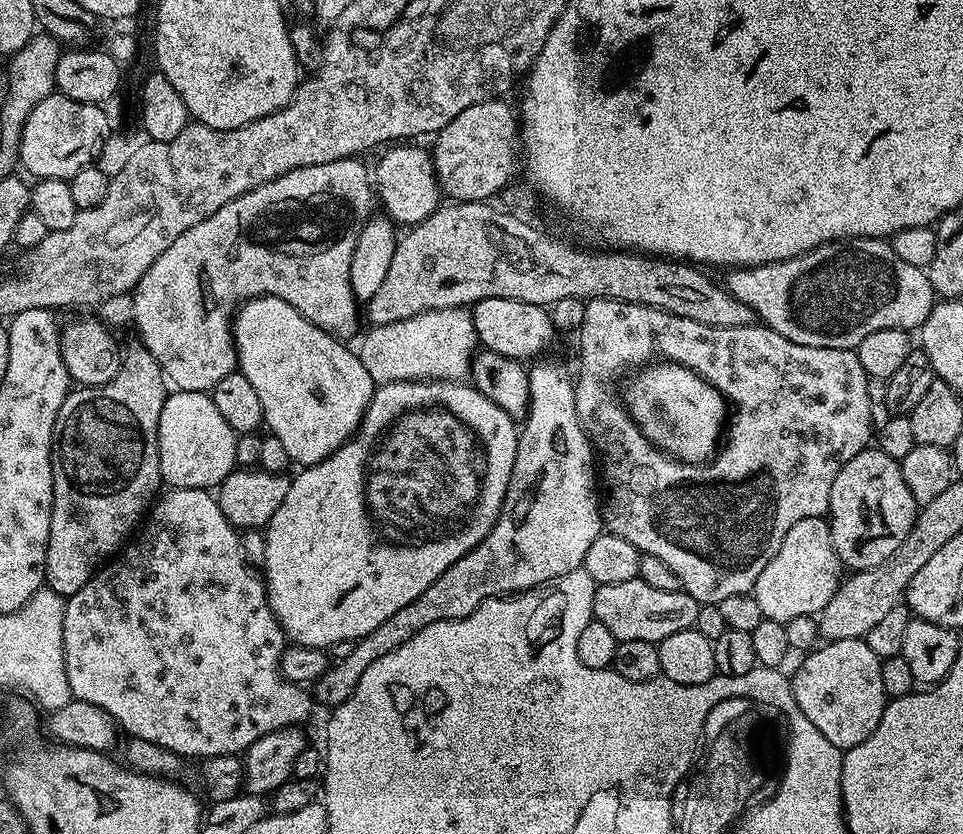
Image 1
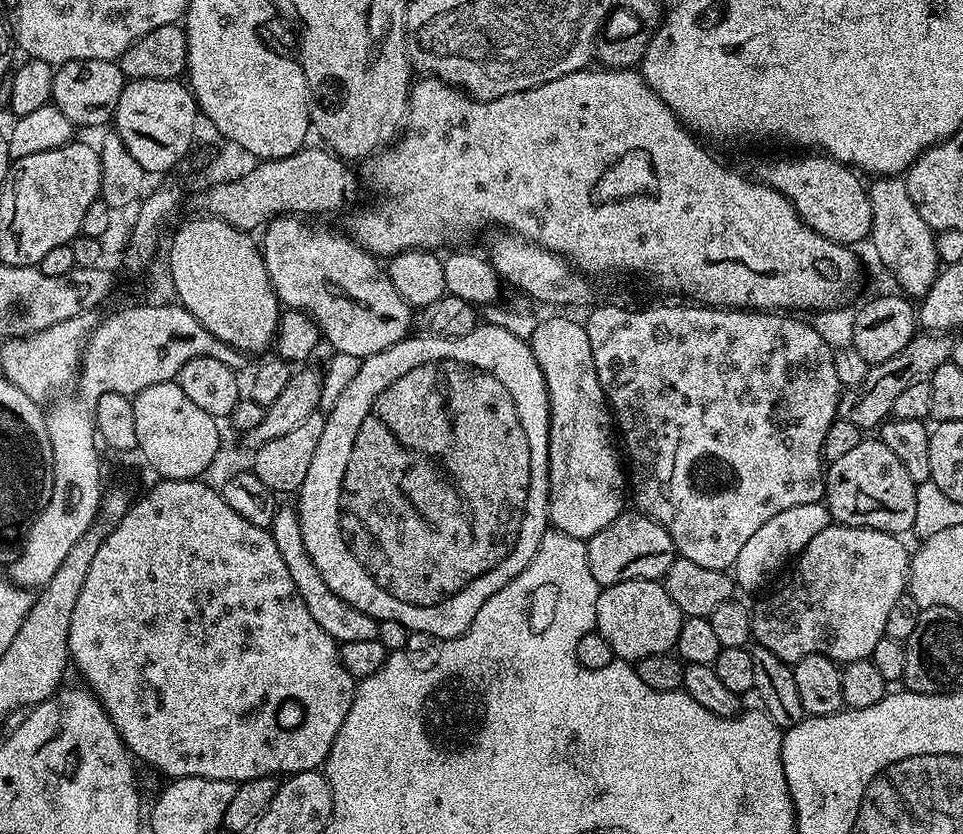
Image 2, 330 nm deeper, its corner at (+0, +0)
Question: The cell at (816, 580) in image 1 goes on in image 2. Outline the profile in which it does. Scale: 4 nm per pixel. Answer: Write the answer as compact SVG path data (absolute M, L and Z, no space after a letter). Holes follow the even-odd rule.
M803 504L802 506L790 506L790 510L782 510L782 514L774 514L770 522L765 522L758 530L754 530L754 535L746 541L746 546L738 554L734 565L734 584L737 589L745 588L752 592L755 588L760 588L775 572L780 572L784 568L784 563L799 556L800 551L814 538L814 534L819 534L821 530L826 530L829 524L833 523L832 515L828 512L827 504Z

